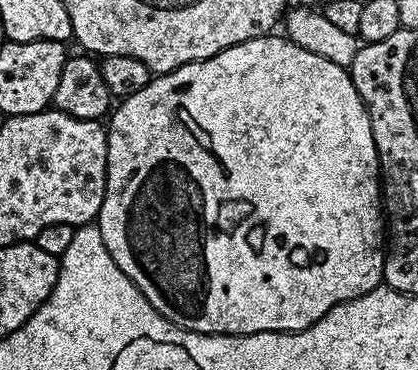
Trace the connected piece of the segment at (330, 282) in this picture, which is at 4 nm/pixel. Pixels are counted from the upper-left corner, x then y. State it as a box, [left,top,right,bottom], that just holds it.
[95,34,387,336]

